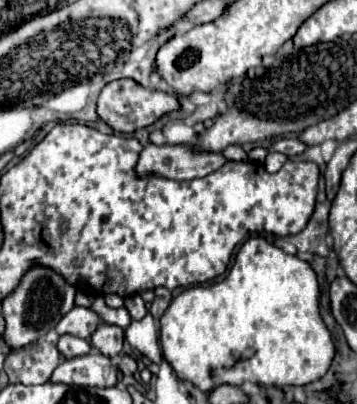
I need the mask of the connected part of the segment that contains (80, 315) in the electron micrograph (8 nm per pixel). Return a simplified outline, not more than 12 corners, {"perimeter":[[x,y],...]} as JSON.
{"perimeter":[[74,307],[56,325],[58,335],[88,339],[96,331],[96,311]]}

